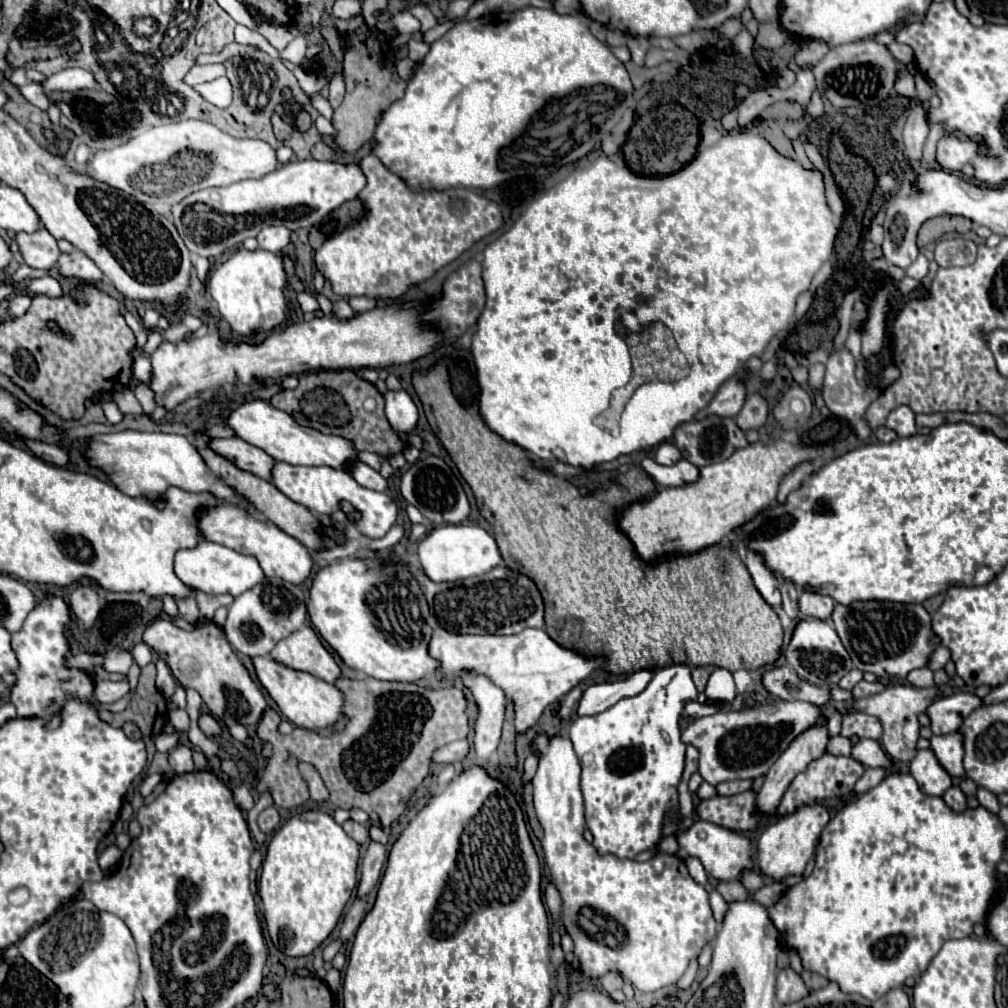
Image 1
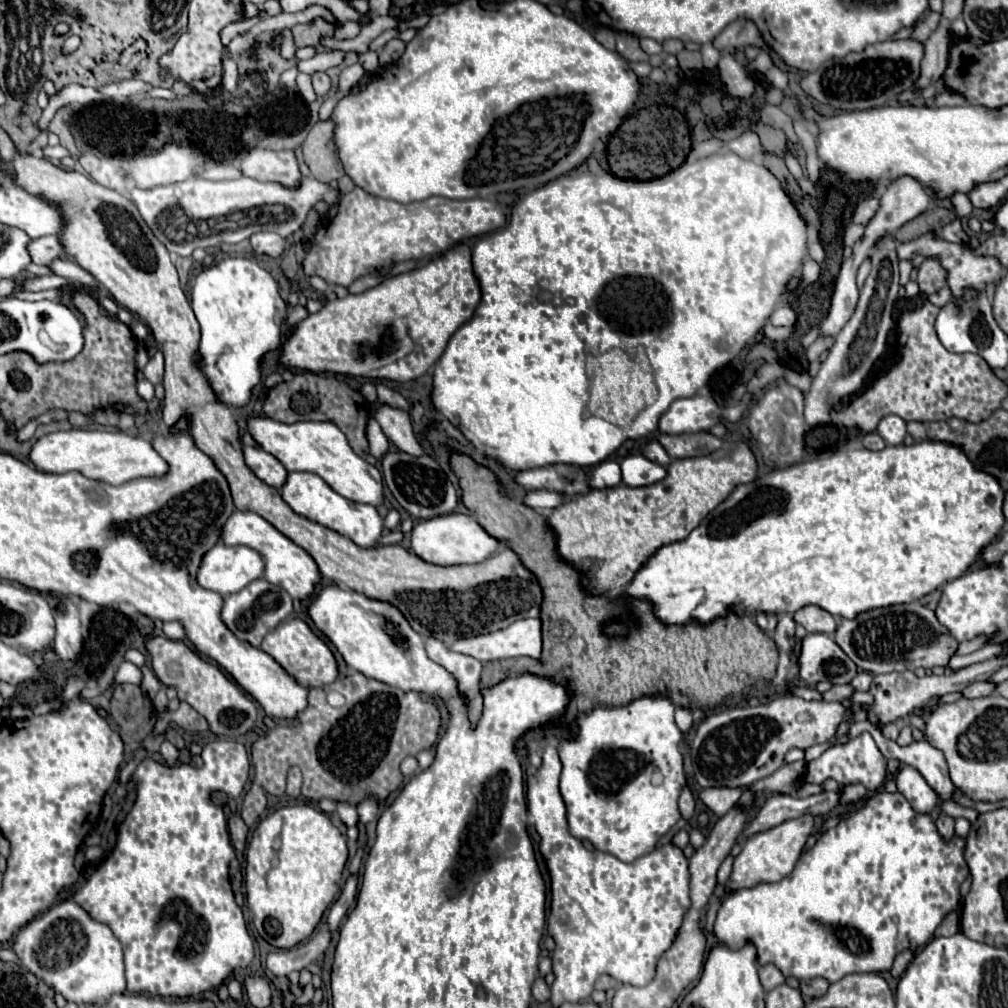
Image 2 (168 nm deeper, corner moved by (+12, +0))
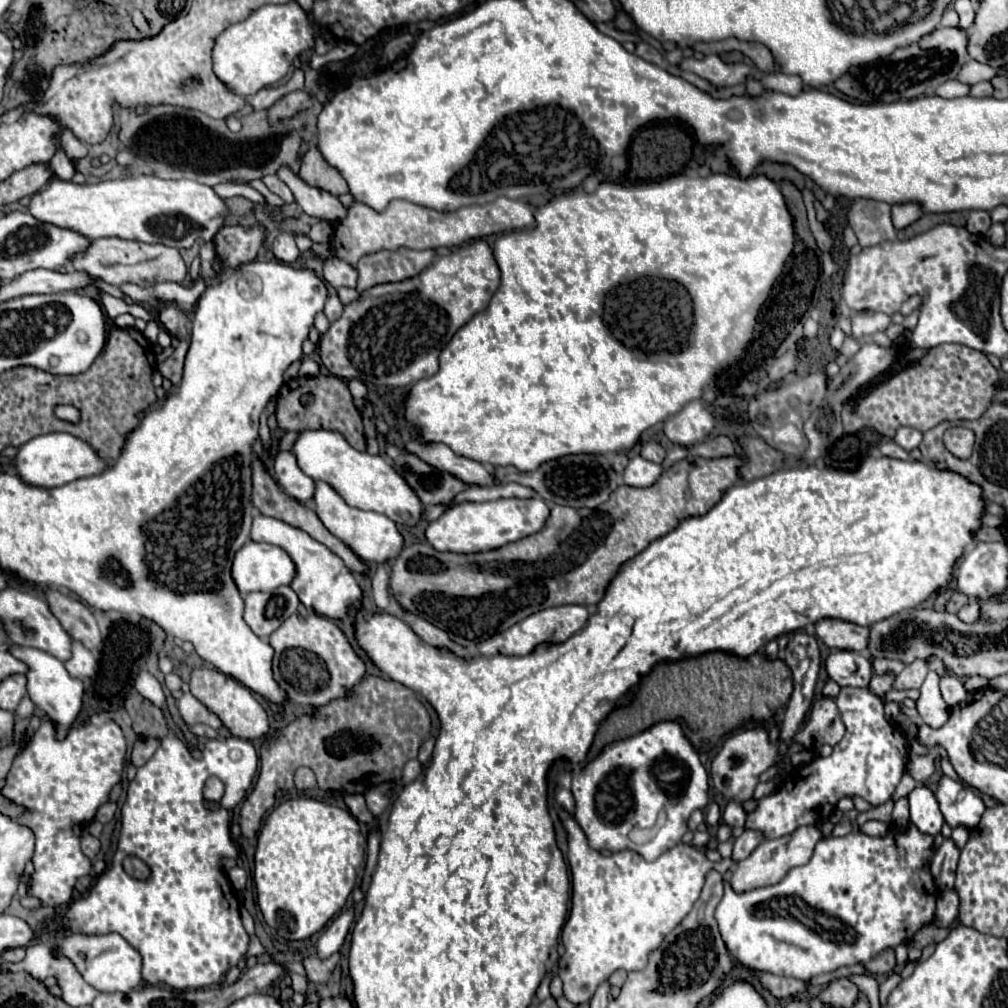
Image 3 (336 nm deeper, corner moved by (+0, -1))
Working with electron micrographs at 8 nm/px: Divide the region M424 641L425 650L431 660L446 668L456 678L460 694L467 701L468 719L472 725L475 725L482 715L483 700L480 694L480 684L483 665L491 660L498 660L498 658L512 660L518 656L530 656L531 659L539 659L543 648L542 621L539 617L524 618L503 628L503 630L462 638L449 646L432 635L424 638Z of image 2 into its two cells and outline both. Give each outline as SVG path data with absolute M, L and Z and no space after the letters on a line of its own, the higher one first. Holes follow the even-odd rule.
M524 618L497 632L462 638L448 646L450 650L469 654L480 663L488 663L498 658L512 660L518 656L541 657L542 621L541 618Z
M436 637L424 638L425 650L432 661L437 662L453 674L458 682L458 689L467 701L468 719L475 725L482 715L482 695L480 694L483 663L469 654L461 654L449 649Z

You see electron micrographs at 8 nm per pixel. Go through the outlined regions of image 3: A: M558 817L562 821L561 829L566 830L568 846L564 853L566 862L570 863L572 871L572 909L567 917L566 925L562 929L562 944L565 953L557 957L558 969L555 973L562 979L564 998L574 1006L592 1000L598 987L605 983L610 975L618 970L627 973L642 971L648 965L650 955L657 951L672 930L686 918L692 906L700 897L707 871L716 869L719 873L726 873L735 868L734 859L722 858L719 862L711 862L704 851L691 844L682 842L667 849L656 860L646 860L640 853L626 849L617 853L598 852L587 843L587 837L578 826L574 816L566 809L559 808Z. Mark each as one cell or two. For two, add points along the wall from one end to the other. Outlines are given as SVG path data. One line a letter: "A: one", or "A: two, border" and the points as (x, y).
A: one

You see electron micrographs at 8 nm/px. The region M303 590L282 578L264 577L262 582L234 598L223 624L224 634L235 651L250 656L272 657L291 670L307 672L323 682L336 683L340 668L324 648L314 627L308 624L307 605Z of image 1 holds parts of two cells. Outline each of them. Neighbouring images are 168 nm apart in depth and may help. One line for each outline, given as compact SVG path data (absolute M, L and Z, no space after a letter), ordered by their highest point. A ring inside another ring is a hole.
M264 577L262 582L234 598L228 607L228 617L223 624L224 634L235 651L251 659L269 657L270 651L283 638L287 638L308 622L307 605L303 590L297 584L282 578Z
M307 623L283 638L270 651L269 657L291 670L307 672L323 682L336 683L341 678L340 668L313 628Z

